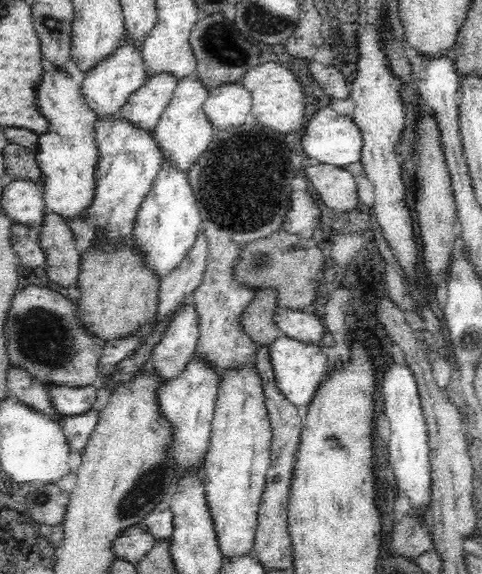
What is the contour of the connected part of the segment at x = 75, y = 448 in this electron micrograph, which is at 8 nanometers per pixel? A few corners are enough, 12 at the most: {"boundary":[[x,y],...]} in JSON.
{"boundary":[[99,409],[59,422],[73,452],[82,453]]}

